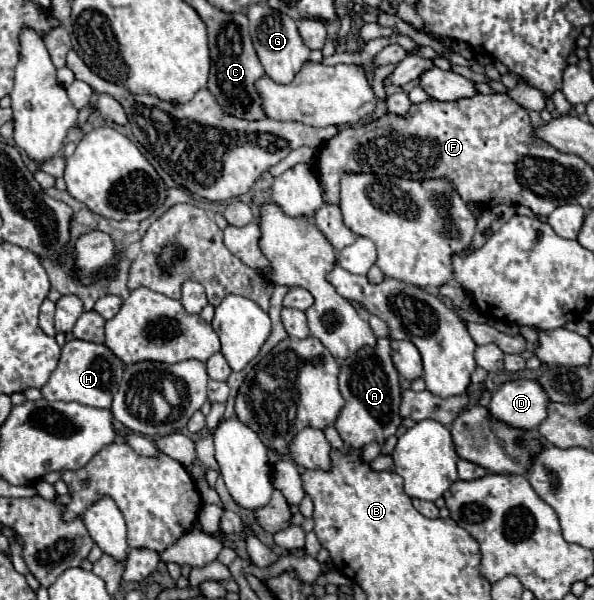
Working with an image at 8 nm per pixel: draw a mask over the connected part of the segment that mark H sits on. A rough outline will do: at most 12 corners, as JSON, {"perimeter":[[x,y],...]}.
{"perimeter":[[68,340],[46,400],[110,408],[124,364],[104,344]]}

